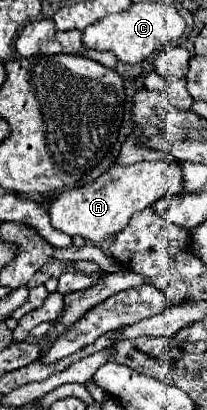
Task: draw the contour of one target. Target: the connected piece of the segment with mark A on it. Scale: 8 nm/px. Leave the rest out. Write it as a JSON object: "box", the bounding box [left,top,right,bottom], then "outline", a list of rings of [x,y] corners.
{"box":[48,162,184,244],"outline":[[[142,162],[134,166],[114,166],[104,172],[96,182],[58,194],[56,200],[50,202],[48,214],[56,230],[68,236],[82,236],[94,244],[102,244],[122,232],[134,212],[154,206],[166,194],[180,192],[184,192],[184,186],[182,168],[178,164]]]}

